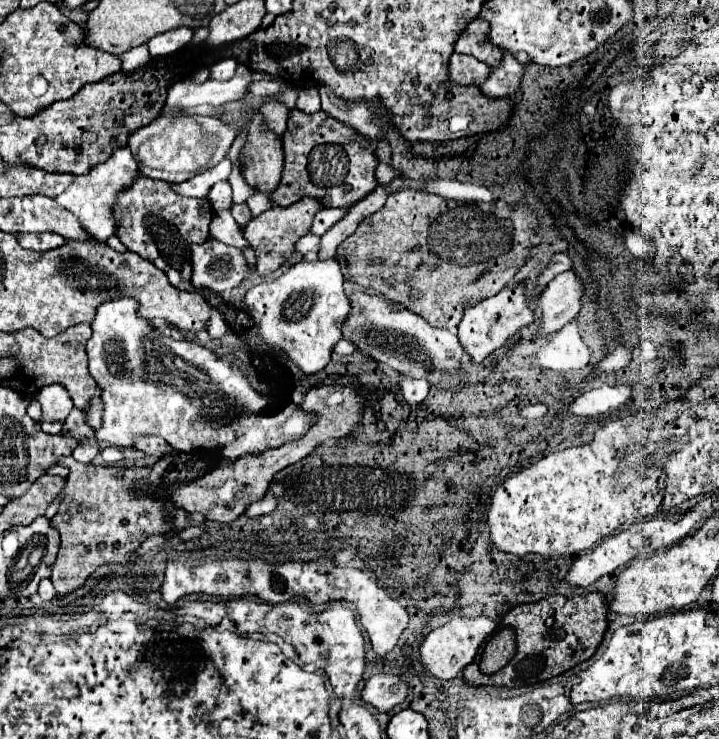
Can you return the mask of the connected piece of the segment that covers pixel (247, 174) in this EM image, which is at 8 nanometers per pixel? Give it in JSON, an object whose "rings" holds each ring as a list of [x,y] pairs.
{"rings":[[[257,112],[249,124],[247,142],[243,146],[245,158],[241,160],[241,172],[249,186],[259,192],[269,192],[279,184],[283,168],[281,138],[265,130],[263,116]]]}

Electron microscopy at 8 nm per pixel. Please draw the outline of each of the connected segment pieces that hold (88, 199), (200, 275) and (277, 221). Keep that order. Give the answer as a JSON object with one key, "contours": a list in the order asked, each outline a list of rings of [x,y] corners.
{"contours":[[[[119,148],[111,154],[111,158],[103,164],[93,166],[87,174],[83,176],[75,176],[73,184],[55,198],[57,204],[61,204],[63,208],[67,208],[77,220],[79,224],[83,224],[83,230],[99,240],[105,242],[109,236],[115,234],[115,222],[111,218],[111,208],[115,204],[115,192],[127,188],[133,182],[133,176],[137,174],[137,160],[133,158],[129,148]]],[[[219,240],[191,244],[191,284],[223,294],[241,284],[249,276],[249,266],[243,252]]],[[[303,198],[287,208],[281,206],[273,206],[269,210],[265,210],[263,214],[251,218],[245,228],[243,228],[243,236],[245,240],[251,244],[251,248],[255,250],[257,256],[257,274],[259,276],[269,276],[271,272],[275,272],[291,254],[293,254],[293,244],[305,236],[309,232],[311,220],[313,216],[321,210],[321,204],[313,198]]]]}

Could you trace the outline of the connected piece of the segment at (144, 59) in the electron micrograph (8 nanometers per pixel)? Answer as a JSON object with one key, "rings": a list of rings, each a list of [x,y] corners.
{"rings":[[[137,46],[137,48],[131,48],[127,52],[127,56],[123,54],[121,56],[123,60],[123,72],[131,74],[131,72],[137,72],[137,70],[143,70],[143,66],[147,66],[151,62],[151,54],[147,50],[147,46]]]}

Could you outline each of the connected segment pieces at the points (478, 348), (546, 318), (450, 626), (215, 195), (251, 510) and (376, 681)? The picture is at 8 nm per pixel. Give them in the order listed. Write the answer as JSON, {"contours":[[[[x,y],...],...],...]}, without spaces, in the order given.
{"contours":[[[[513,284],[503,288],[499,294],[475,304],[475,306],[467,306],[465,308],[465,316],[459,324],[459,342],[463,346],[463,350],[475,360],[481,362],[485,356],[493,354],[497,348],[501,348],[503,344],[507,344],[507,340],[519,332],[525,324],[529,324],[533,320],[531,308],[527,306],[525,294],[523,294],[523,286],[521,284]]],[[[573,272],[555,276],[541,292],[539,300],[541,324],[533,336],[547,336],[569,324],[581,308],[581,286]]],[[[457,616],[453,620],[449,620],[447,624],[431,630],[425,638],[425,642],[421,644],[421,662],[425,664],[425,668],[437,676],[437,678],[455,678],[463,672],[463,668],[471,662],[475,662],[477,654],[479,654],[479,646],[481,642],[493,634],[497,630],[497,620],[489,618],[489,616],[475,616],[475,618],[467,618],[467,616]]],[[[217,182],[207,194],[213,210],[225,210],[231,206],[231,186],[227,182]]],[[[263,498],[263,500],[255,502],[255,504],[251,504],[251,506],[247,508],[245,514],[251,516],[251,518],[255,518],[255,516],[261,516],[261,514],[269,514],[269,512],[273,512],[275,506],[277,506],[277,500],[275,500],[275,498]]],[[[375,674],[367,680],[361,698],[377,710],[391,710],[407,696],[407,684],[399,674]]]]}

